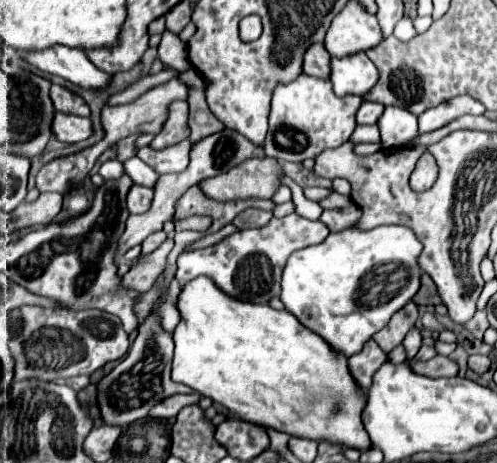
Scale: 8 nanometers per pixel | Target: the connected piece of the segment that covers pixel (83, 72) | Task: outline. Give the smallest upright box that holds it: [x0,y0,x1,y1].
[22,45,112,91]

